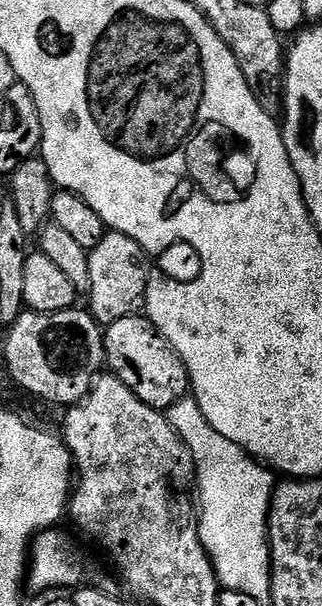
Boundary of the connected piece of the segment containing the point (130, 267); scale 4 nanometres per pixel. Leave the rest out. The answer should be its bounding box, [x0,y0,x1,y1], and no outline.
[87,232,151,327]

